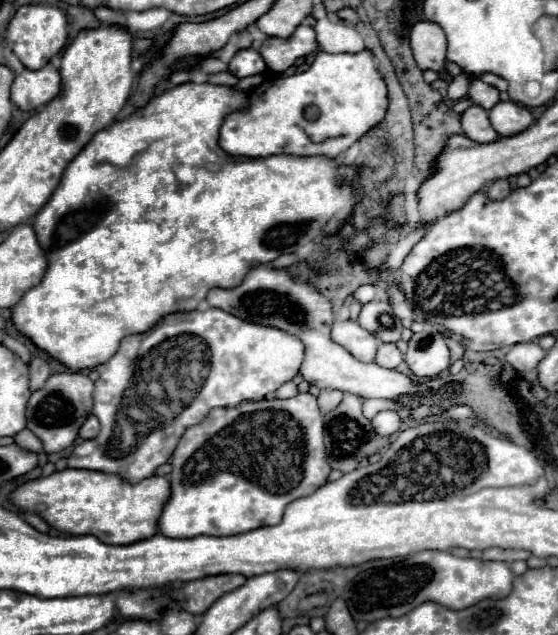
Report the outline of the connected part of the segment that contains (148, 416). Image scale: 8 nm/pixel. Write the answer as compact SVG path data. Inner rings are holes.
M213 307L205 311L165 315L149 331L139 333L135 337L127 337L127 341L123 339L119 351L107 363L97 367L99 379L95 381L95 389L93 389L93 415L97 415L101 423L101 433L95 439L75 445L75 449L67 457L67 467L119 473L131 483L151 477L157 471L157 467L169 461L171 453L179 443L179 437L187 427L203 421L203 417L213 407L235 407L247 399L255 399L255 401L265 399L269 393L273 393L277 387L281 387L283 383L291 381L297 375L301 361L303 361L303 343L297 337L283 333L281 329L247 323L227 311L213 309ZM161 327L169 327L169 329L161 333L159 331ZM165 353L169 353L169 359L177 359L177 361L173 361L173 365L167 365ZM137 355L139 355L139 413L137 409L135 413L129 413L131 407L123 399L135 375ZM151 375L173 375L175 379L175 383L169 385L165 381L167 393L165 399L161 401L151 401Z

